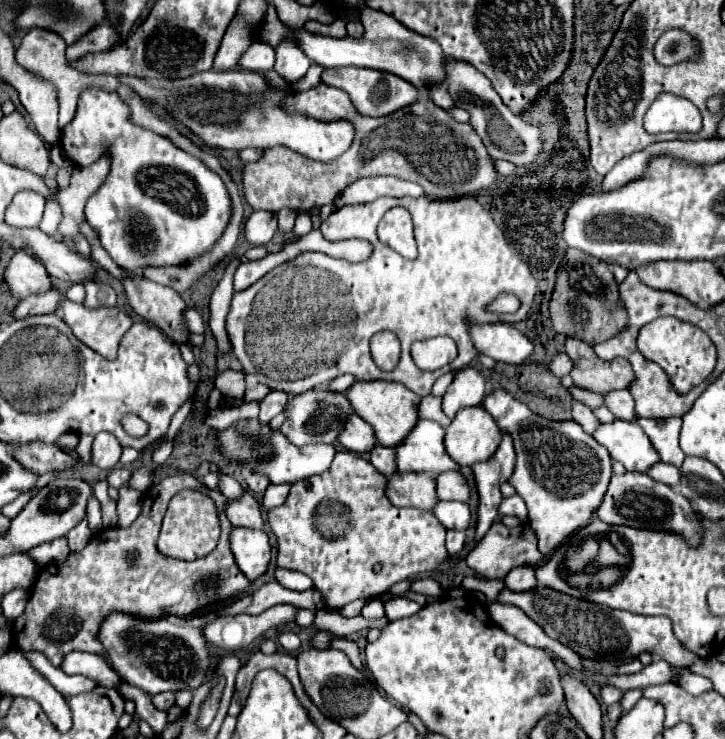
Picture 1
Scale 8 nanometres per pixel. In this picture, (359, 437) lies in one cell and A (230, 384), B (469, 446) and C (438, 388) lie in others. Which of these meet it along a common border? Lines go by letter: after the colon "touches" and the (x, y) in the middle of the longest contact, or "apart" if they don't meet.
A: apart
B: apart
C: apart

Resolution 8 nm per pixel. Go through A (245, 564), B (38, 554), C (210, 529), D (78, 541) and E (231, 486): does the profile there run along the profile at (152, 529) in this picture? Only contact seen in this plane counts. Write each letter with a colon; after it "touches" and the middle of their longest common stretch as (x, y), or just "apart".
A: touches (234, 557)
B: touches (56, 563)
C: touches (166, 511)
D: touches (86, 545)
E: touches (223, 494)

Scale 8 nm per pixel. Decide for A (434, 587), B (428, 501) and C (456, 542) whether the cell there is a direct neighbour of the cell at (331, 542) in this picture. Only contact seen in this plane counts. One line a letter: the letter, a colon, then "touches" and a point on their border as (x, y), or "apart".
A: touches (421, 575)
B: touches (399, 506)
C: touches (444, 543)

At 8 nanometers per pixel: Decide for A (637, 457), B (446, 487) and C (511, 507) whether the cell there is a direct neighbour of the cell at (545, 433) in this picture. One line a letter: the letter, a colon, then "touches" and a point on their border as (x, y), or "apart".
A: touches (603, 447)
B: apart
C: touches (527, 513)

